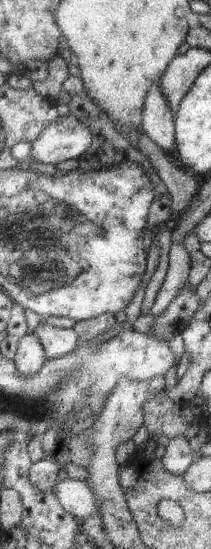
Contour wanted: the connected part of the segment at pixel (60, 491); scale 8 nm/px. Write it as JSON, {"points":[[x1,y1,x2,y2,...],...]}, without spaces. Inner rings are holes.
{"points":[[67,477,56,482,54,488,54,494,67,513,83,519,92,513,98,513,98,501,94,489,91,489,85,480]]}

